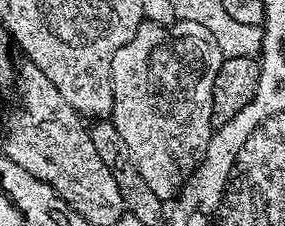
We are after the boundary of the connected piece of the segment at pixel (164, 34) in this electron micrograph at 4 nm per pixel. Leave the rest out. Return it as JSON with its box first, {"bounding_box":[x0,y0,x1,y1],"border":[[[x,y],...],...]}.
{"bounding_box":[111,19,221,201],"border":[[[178,19],[176,23],[172,23],[169,27],[143,21],[139,25],[135,37],[131,37],[131,41],[127,41],[127,45],[123,45],[123,49],[119,49],[119,53],[115,53],[115,57],[111,61],[111,81],[113,82],[113,113],[111,120],[115,128],[119,129],[119,135],[127,141],[131,157],[137,163],[138,171],[147,181],[148,187],[151,188],[156,197],[164,201],[176,200],[180,196],[181,188],[189,182],[189,178],[197,170],[207,153],[207,145],[211,141],[215,130],[213,125],[213,90],[215,89],[215,73],[219,73],[221,61],[221,49],[218,42],[215,41],[215,37],[211,35],[210,29],[204,28],[203,25],[196,24],[193,21],[181,19]]]}

